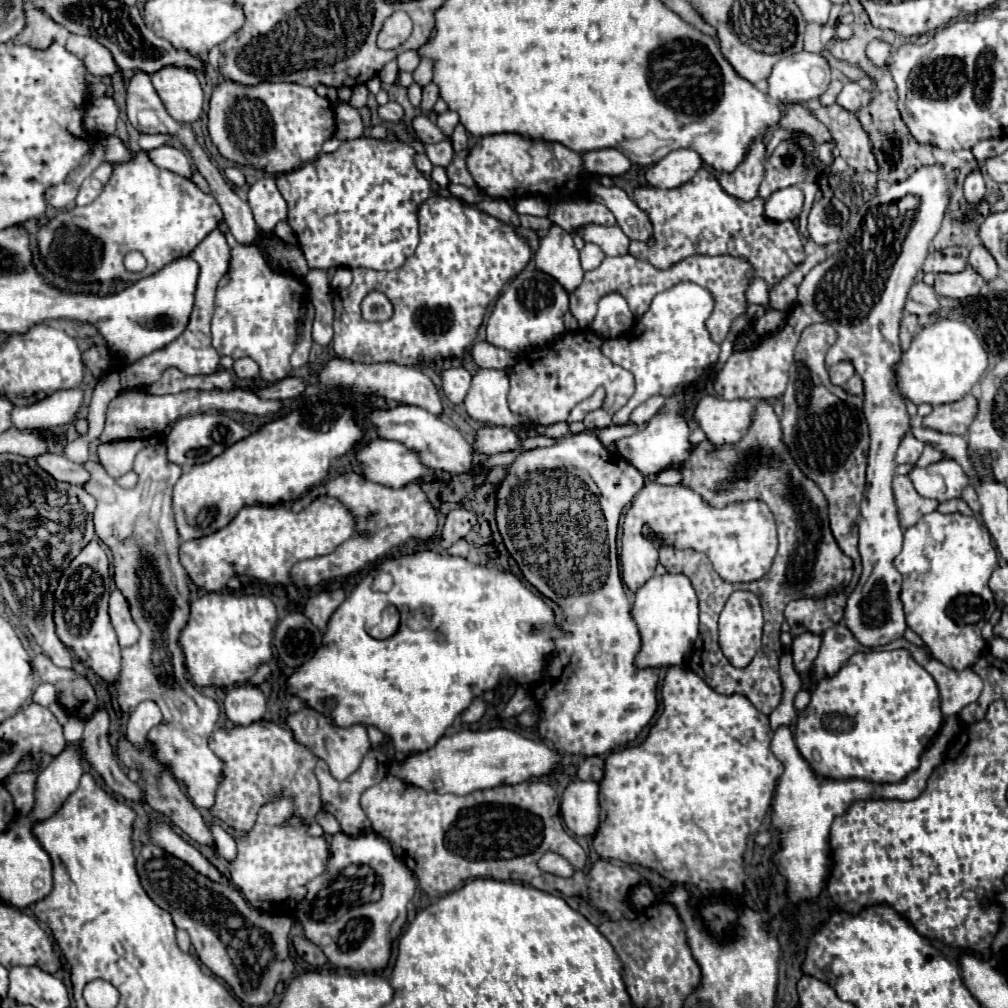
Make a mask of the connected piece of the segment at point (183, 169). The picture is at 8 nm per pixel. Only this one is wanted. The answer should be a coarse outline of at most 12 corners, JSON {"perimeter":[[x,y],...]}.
{"perimeter":[[160,146],[148,156],[158,168],[192,178],[192,160],[184,150]]}

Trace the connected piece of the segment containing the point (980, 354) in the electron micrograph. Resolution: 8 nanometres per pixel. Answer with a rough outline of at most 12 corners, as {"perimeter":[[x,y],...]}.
{"perimeter":[[964,322],[924,326],[896,364],[920,404],[966,396],[988,366]]}

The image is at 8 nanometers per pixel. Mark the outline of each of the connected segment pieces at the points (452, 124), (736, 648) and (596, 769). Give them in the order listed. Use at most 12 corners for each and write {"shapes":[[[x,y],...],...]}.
{"shapes":[[[446,110],[436,124],[450,138],[458,126],[458,114]],[[734,592],[720,614],[720,648],[744,668],[762,640],[762,608]],[[600,756],[586,758],[578,766],[582,780],[602,780],[604,760]]]}

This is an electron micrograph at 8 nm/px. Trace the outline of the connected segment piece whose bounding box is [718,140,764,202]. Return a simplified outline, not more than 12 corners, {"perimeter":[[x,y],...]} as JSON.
{"perimeter":[[764,140],[718,182],[738,200],[754,200],[764,176]]}

